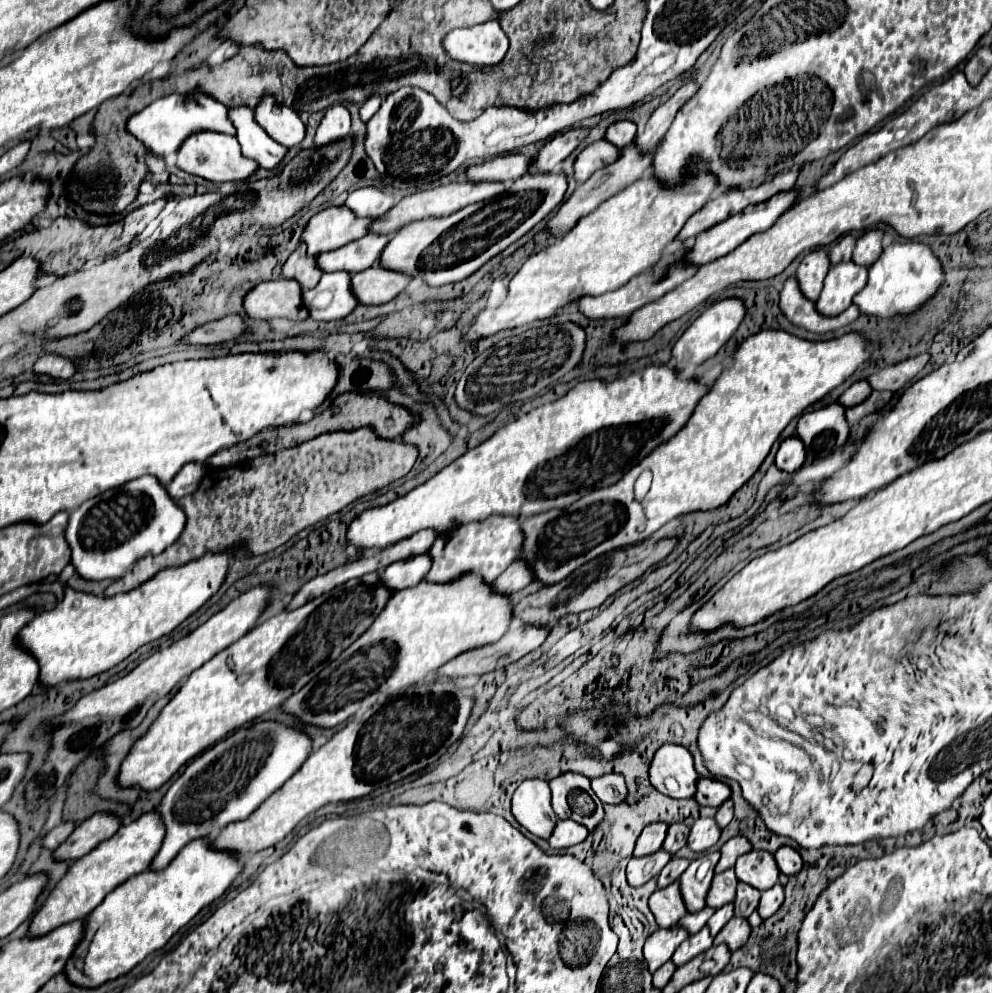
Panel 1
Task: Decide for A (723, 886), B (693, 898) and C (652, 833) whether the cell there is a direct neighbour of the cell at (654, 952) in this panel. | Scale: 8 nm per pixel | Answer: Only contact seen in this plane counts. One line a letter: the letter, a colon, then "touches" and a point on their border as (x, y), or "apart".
A: apart
B: apart
C: apart

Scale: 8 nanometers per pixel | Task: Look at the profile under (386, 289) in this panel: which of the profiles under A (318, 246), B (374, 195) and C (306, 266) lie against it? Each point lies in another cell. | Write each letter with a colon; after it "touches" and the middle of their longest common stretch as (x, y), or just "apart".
A: apart
B: apart
C: apart

